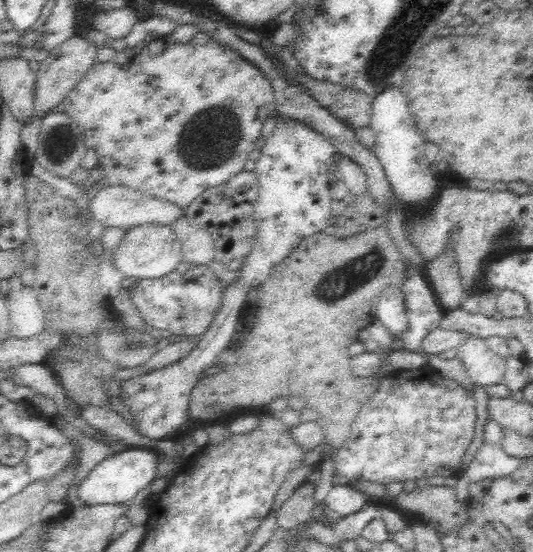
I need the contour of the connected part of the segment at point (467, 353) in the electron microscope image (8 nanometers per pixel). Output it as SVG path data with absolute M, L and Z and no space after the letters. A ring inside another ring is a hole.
M470 335L455 350L473 386L492 386L504 379L506 361L488 351L486 339Z

